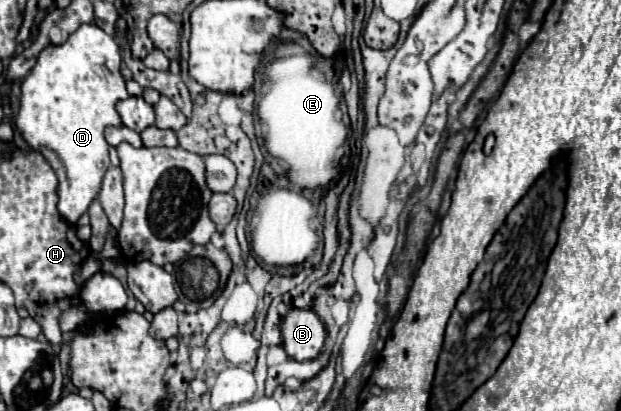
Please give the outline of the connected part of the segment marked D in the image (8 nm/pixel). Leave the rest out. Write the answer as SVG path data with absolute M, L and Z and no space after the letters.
M82 24L64 44L60 44L60 46L46 46L46 48L38 54L38 60L36 60L34 68L32 68L32 70L26 74L26 78L22 80L22 96L20 96L20 112L18 112L18 116L16 116L16 128L20 130L22 138L26 140L26 144L28 144L32 150L38 150L38 146L40 146L40 148L48 148L48 150L54 152L54 154L46 154L46 158L50 160L52 168L56 170L56 176L58 176L58 194L60 194L60 210L58 210L58 212L62 214L62 218L64 218L68 224L78 222L78 218L88 210L90 202L92 202L92 200L98 196L98 192L100 192L100 184L102 184L104 172L110 168L108 142L104 140L104 128L106 128L106 126L122 126L122 120L120 120L120 116L118 116L118 112L116 112L116 102L128 98L124 78L122 78L122 74L118 72L120 62L122 62L122 58L120 58L120 48L118 48L116 40L114 40L110 34L106 34L102 28L98 28L96 24Z

